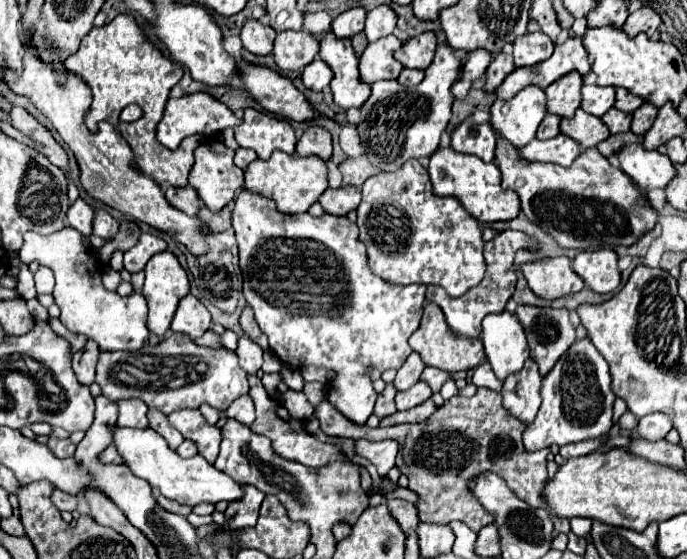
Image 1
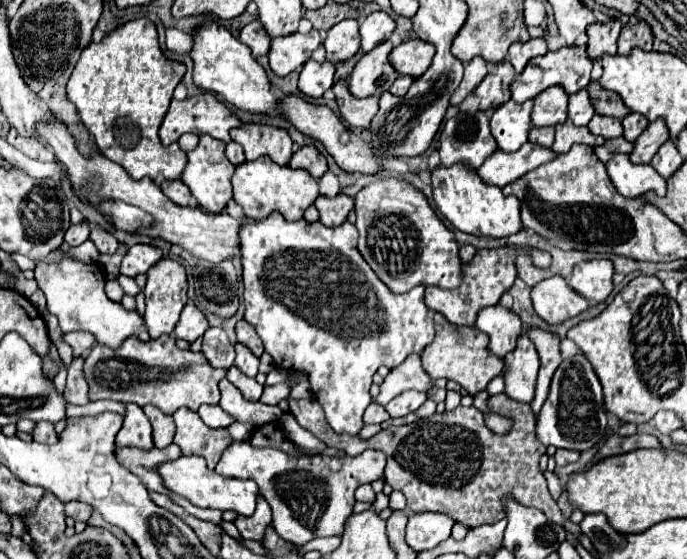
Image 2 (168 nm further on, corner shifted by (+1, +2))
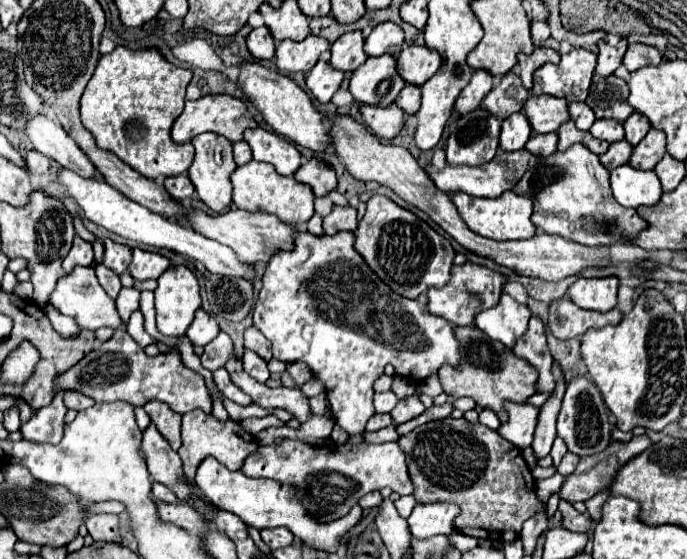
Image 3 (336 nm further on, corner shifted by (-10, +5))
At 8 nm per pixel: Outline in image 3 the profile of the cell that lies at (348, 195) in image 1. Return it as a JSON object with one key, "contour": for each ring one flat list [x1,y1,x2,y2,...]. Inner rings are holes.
{"contour":[[333,206,331,214,323,218,323,230,327,236,337,232,355,232,357,230,357,212,351,206]]}

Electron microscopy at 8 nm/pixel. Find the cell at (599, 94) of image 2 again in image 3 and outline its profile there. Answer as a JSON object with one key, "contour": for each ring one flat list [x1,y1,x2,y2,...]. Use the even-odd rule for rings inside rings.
{"contour":[[593,76,589,96,585,104,595,112,595,118,613,118,623,122,633,114,633,108,627,104,627,82,613,76]]}

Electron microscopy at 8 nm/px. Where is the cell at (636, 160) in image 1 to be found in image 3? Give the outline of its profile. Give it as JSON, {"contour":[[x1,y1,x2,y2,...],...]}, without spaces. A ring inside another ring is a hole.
{"contour":[[623,164,611,172,611,190,615,200,625,208,637,206,655,206,663,194,661,182,655,172,635,170,629,164]]}

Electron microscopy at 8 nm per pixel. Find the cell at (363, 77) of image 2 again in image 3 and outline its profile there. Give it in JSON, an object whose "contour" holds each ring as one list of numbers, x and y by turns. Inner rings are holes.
{"contour":[[393,56,367,58,359,66,349,82,349,92,355,102,371,106,389,106,405,86,395,70]]}

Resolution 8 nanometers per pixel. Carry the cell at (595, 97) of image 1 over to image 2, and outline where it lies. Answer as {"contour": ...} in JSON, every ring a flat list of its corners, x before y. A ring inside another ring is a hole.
{"contour":[[588,89,576,91,576,95,570,95,570,105,568,105,568,117,576,125,586,125,592,117,596,115,592,107,592,99,588,99]]}

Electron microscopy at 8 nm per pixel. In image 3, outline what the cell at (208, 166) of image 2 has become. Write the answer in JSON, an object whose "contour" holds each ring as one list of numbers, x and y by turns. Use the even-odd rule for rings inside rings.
{"contour":[[199,134,193,138,195,146,195,160,191,168,187,170,187,176,191,178,199,198,213,210,213,212,223,212,231,204,231,182,229,176,237,168,233,162,233,152,231,152,231,142,219,134]]}

